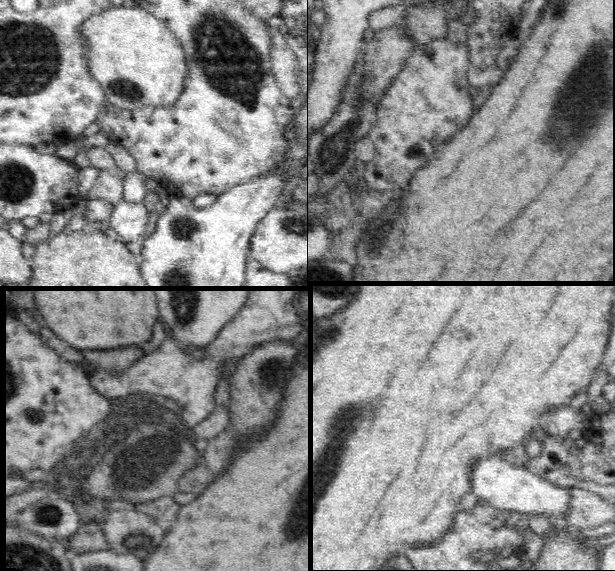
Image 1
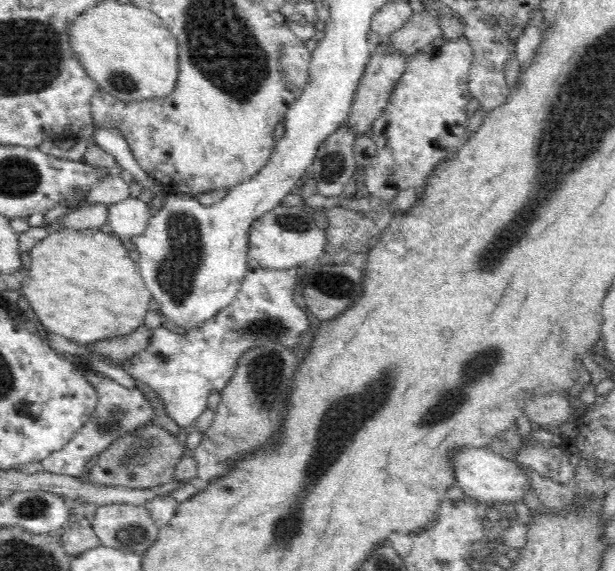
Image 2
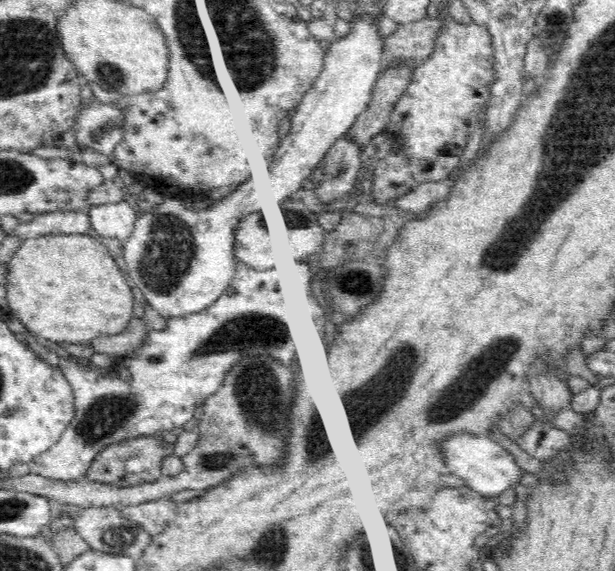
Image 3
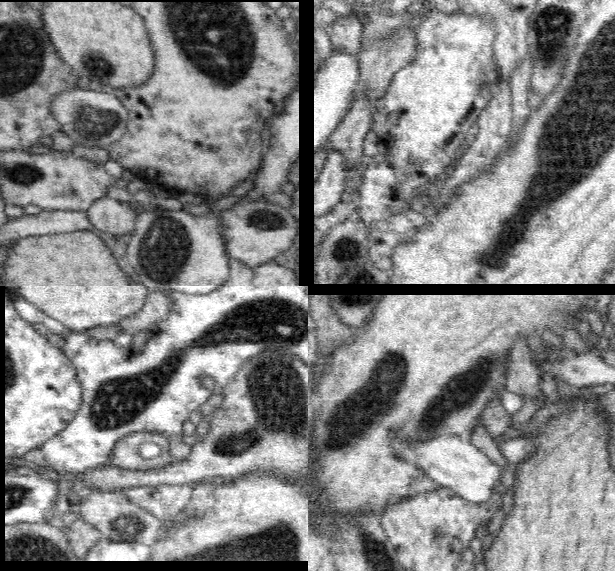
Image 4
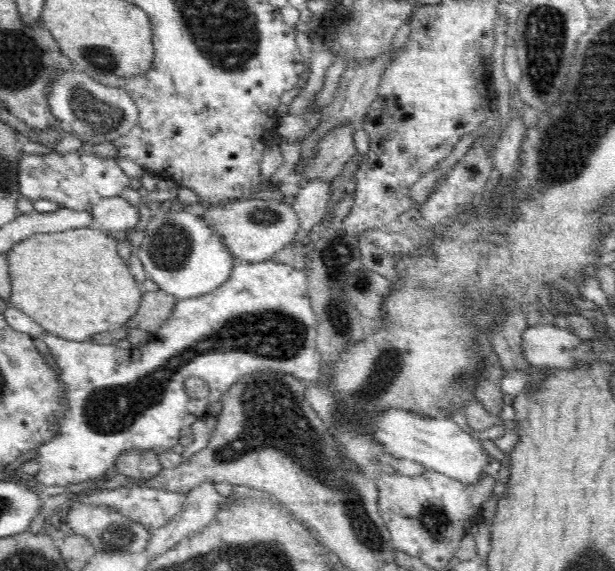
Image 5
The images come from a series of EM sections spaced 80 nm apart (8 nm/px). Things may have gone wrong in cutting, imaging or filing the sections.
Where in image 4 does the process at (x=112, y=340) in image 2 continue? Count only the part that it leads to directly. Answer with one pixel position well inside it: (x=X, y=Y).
(x=157, y=308)

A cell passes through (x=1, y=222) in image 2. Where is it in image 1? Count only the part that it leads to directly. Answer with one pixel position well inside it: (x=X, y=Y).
(x=0, y=252)

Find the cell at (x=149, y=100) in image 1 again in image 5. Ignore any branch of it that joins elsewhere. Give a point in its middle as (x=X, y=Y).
(x=102, y=33)

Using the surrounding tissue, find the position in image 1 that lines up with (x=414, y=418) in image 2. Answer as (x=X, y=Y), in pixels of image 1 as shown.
(x=419, y=417)

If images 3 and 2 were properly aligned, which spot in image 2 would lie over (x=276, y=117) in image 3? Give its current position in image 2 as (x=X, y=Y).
(x=268, y=119)

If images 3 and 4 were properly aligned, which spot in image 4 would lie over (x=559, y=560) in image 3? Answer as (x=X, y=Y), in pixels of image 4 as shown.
(x=552, y=570)

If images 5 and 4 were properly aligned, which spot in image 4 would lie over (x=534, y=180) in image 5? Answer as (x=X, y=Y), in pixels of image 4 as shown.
(x=540, y=178)

